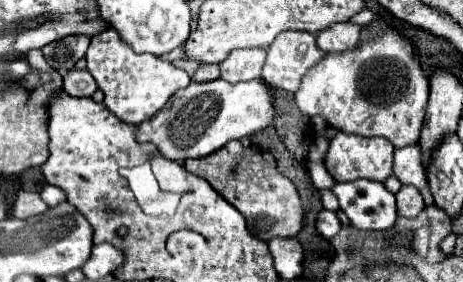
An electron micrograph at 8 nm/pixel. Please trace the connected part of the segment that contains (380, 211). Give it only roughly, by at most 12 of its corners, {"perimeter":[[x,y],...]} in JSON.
{"perimeter":[[360,178],[332,192],[352,226],[390,230],[396,198]]}

